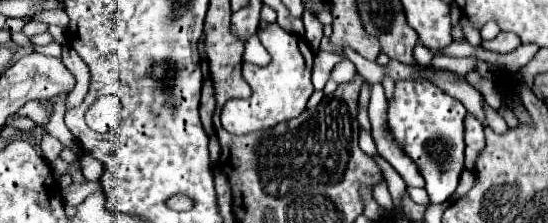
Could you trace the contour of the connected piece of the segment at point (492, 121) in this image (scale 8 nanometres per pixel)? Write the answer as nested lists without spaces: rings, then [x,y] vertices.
[[[484,105],[484,111],[486,111],[486,119],[488,119],[490,129],[494,129],[496,133],[506,133],[506,131],[508,131],[506,121],[504,121],[504,119],[502,119],[490,105]]]

